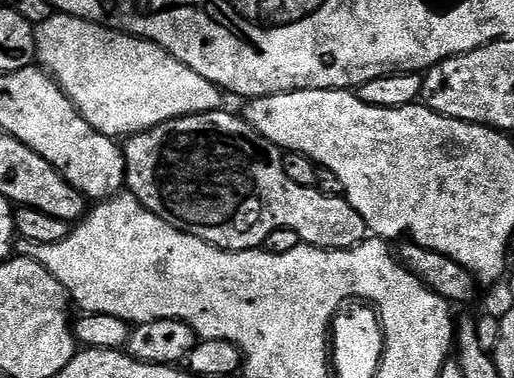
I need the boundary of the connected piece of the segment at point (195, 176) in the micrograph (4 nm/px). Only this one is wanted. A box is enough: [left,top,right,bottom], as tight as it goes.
[123,108,367,250]

